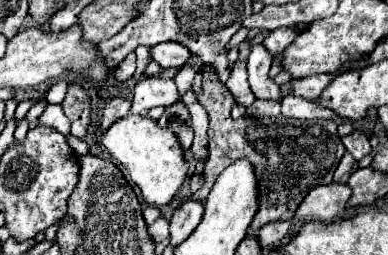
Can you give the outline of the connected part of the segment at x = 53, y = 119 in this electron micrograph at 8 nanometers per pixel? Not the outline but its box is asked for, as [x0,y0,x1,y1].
[38,104,71,136]

